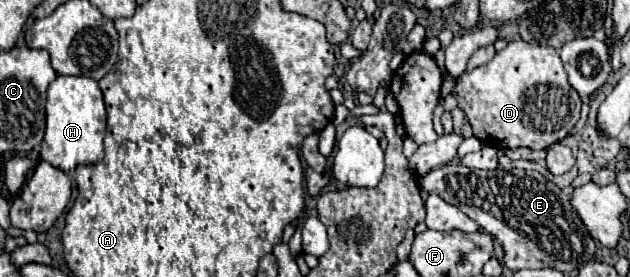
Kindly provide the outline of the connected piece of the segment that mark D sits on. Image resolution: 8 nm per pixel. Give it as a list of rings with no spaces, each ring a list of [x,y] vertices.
[[[509,41],[489,63],[461,75],[453,95],[467,115],[473,135],[497,149],[545,149],[565,139],[581,113],[581,99],[567,83],[559,51],[525,41]]]

